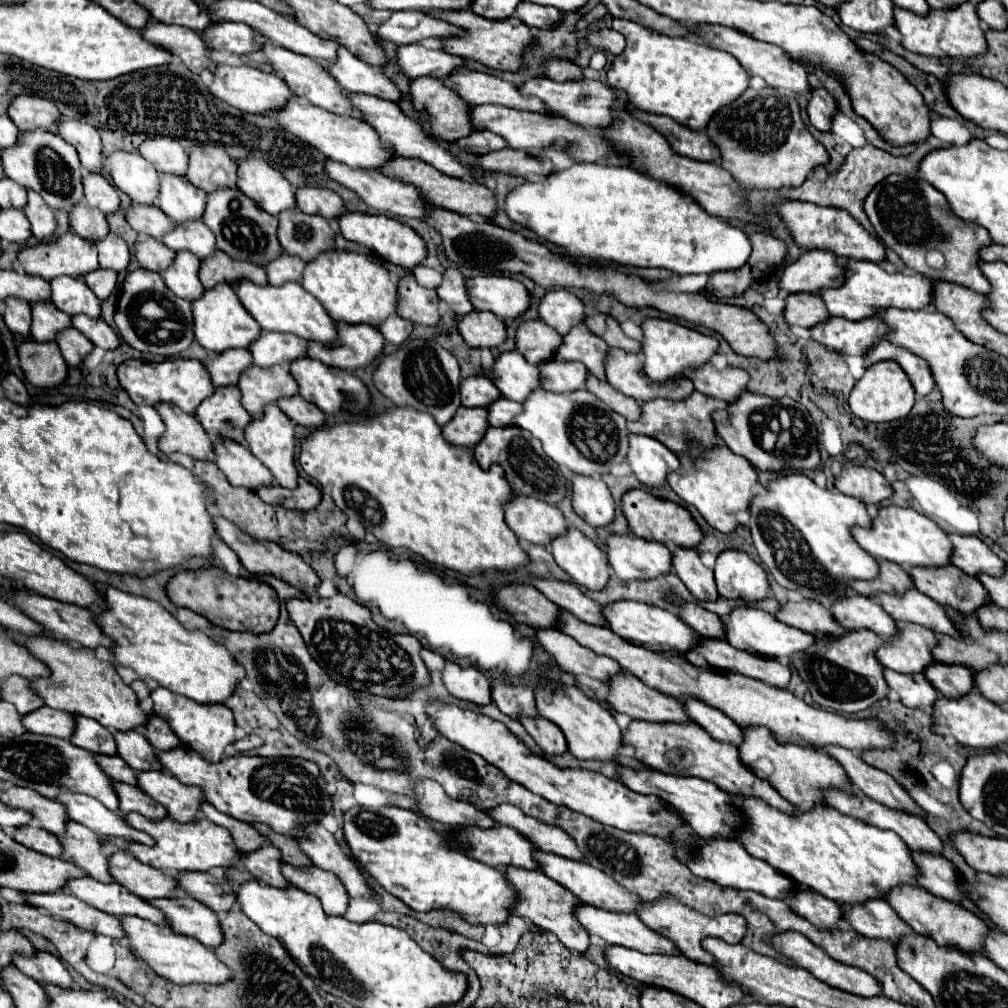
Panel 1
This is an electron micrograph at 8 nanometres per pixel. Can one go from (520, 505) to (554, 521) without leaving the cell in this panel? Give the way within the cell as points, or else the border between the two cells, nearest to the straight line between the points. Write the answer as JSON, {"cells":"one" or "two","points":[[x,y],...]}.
{"cells":"one","points":[[552,527]]}

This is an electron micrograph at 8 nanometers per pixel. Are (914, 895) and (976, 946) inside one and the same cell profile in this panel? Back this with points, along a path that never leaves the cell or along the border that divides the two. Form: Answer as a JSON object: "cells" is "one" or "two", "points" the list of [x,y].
{"cells":"one","points":[[938,920]]}

